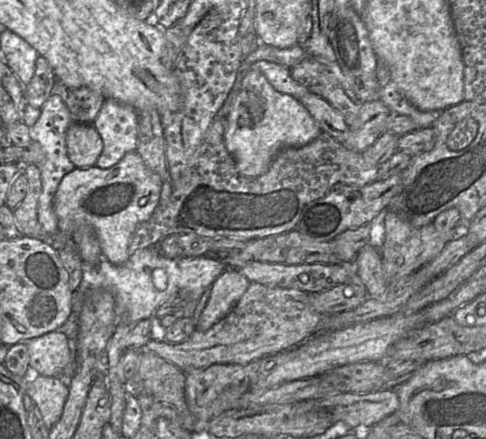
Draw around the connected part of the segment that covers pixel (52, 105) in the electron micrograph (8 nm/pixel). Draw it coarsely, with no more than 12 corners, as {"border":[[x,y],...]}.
{"border":[[58,94],[41,107],[29,127],[45,152],[40,167],[39,223],[58,230],[54,197],[63,177],[76,168],[69,159],[71,113]]}

